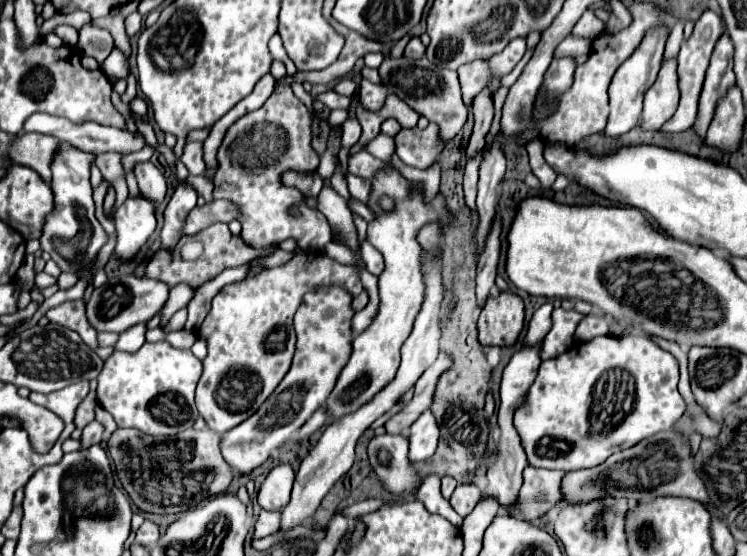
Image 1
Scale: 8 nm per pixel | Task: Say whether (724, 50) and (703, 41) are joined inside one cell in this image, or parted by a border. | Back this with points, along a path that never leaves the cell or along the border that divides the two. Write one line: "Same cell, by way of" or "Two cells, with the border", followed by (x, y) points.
Two cells, with the border (693, 124), (697, 119), (699, 98), (712, 53), (720, 37), (726, 31)

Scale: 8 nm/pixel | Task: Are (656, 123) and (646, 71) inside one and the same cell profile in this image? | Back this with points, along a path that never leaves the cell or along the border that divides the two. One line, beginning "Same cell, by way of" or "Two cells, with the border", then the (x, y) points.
Two cells, with the border (640, 125), (645, 94), (655, 83), (664, 59)

